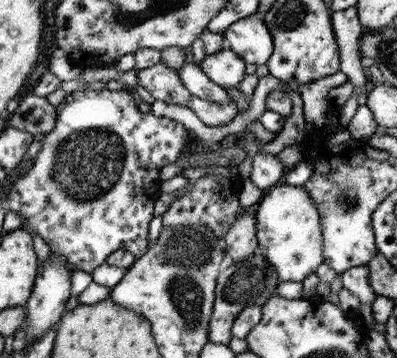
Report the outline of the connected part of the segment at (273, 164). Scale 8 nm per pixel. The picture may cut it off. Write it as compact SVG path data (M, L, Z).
M257 153L252 160L249 178L257 188L271 189L282 182L287 169L279 161L277 154Z

